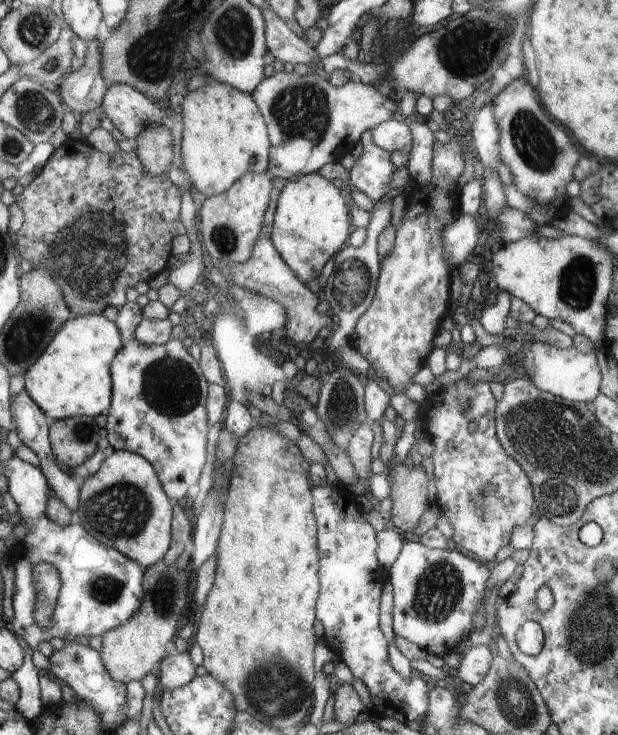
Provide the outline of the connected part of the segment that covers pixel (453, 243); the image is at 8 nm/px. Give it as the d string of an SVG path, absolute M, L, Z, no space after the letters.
M460 214L456 222L444 230L444 250L447 250L451 263L468 262L468 256L483 232L482 226L478 214Z

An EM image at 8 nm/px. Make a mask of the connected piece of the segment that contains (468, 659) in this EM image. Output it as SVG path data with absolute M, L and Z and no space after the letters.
M487 646L470 647L463 654L459 668L452 673L458 675L463 682L476 686L488 674L492 657L492 652Z

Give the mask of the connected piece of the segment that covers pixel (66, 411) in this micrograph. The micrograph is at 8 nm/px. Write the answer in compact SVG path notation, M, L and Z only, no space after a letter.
M104 314L80 315L75 320L67 322L67 325L56 335L44 356L32 366L26 375L27 389L50 418L57 421L84 415L97 417L106 413L111 406L114 389L111 364L124 347L122 337L119 326L105 318Z

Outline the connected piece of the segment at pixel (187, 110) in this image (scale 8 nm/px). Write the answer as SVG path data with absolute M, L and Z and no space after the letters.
M210 78L206 84L197 90L188 92L183 103L183 136L181 142L181 156L183 160L182 170L187 172L191 178L192 186L207 197L226 192L230 189L244 173L267 172L268 133L266 119L262 118L261 110L252 93L240 92L236 87Z

